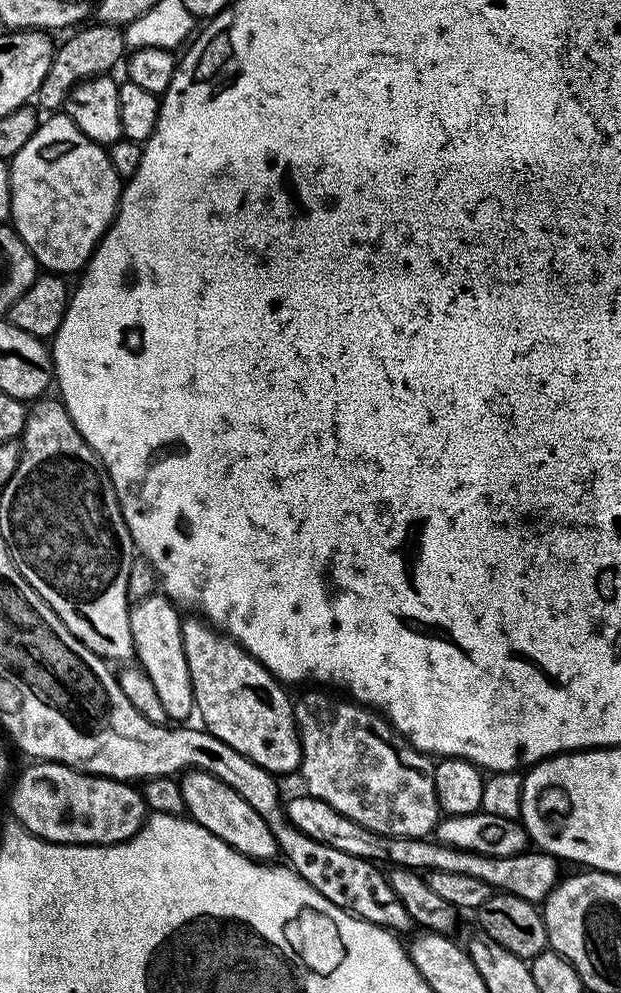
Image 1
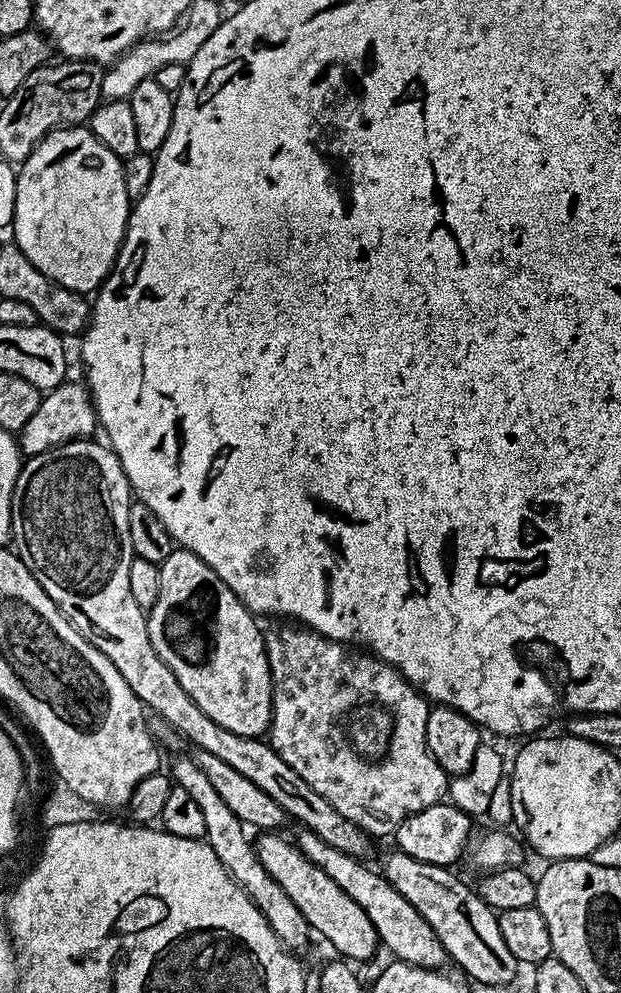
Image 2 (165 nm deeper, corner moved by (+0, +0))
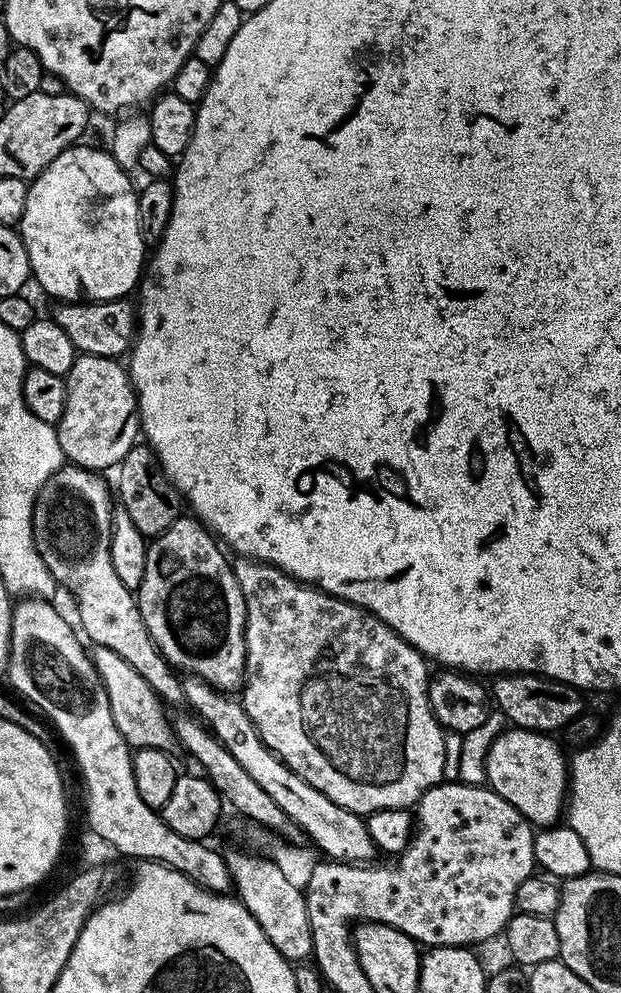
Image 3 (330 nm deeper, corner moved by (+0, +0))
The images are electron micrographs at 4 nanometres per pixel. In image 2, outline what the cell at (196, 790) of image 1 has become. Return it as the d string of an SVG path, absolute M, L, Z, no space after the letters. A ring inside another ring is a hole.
M280 834L261 836L264 837L260 841L257 839L254 844L257 858L270 874L270 878L274 878L274 882L278 882L278 886L282 886L286 894L290 894L290 902L294 902L302 912L309 929L315 935L317 932L322 939L329 940L336 954L345 961L370 959L376 948L381 947L381 943L374 930L374 922L370 922L366 910L362 910L362 906L358 906L358 902L354 902L354 898L350 898L350 894L346 894L346 890L342 890L338 882L330 878L330 874L326 874L318 866L314 866L314 862L307 860L291 839L283 840Z

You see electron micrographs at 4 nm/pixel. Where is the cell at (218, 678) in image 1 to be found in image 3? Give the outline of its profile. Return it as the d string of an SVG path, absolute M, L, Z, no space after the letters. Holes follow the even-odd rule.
M181 514L164 533L157 536L147 545L146 570L142 574L142 582L135 593L136 602L140 606L142 622L150 634L150 638L155 642L156 649L173 668L188 676L199 676L201 680L205 680L205 682L211 684L213 688L219 690L221 693L232 694L235 693L235 688L237 691L244 682L244 667L246 666L246 638L244 637L246 602L244 601L244 595L240 589L238 578L232 573L232 564L230 560L224 557L225 549L218 543L217 537L209 529L205 528L199 519L193 518L191 515L188 515L188 517L187 515Z

